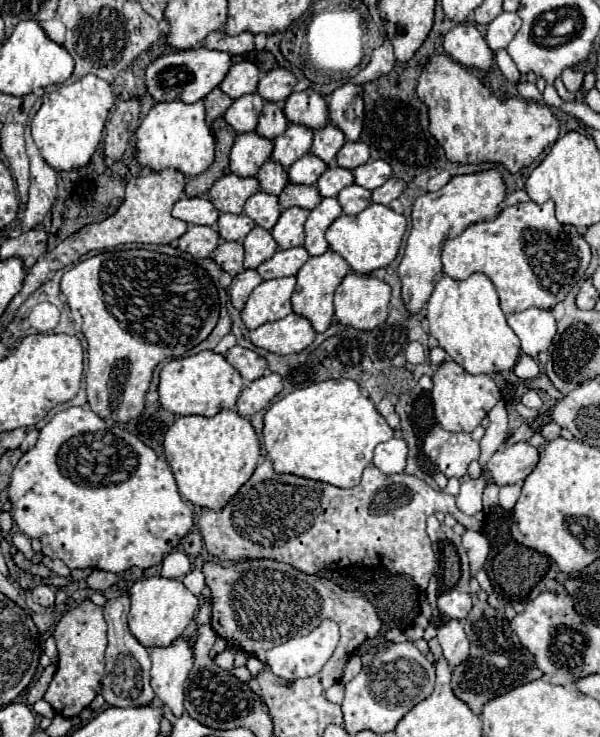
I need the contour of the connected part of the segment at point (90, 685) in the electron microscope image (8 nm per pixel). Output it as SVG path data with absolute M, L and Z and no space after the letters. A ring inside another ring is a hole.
M90 600L76 606L76 610L68 610L56 630L56 646L58 646L58 668L46 690L44 700L64 718L78 716L84 708L90 706L94 696L100 692L100 682L104 676L104 650L106 650L106 630L108 624L102 616L102 608L92 604Z

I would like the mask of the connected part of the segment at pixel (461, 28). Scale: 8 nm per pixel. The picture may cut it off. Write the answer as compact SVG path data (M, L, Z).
M458 24L444 36L444 50L446 54L462 64L462 66L472 66L484 72L492 70L494 62L494 52L486 44L484 36L476 30L474 24Z

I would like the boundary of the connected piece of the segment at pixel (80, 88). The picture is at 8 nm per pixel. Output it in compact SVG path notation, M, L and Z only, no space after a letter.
M84 76L82 80L60 86L48 94L32 118L32 138L44 160L48 160L48 164L52 164L56 170L74 170L86 166L102 140L102 130L112 106L114 94L110 84L96 76Z

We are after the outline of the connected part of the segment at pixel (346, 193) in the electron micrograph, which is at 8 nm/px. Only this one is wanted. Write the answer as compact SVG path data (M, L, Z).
M358 184L346 186L338 194L338 202L340 202L344 214L358 214L372 202L372 190L366 190L366 188L358 186Z

